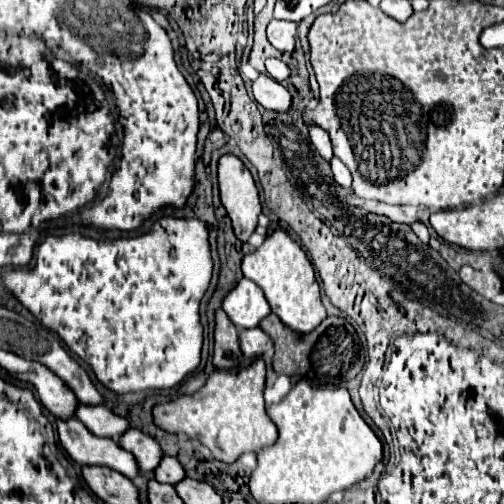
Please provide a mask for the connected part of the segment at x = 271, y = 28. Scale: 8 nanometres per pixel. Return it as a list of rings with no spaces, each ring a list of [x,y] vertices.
[[[272,20],[268,24],[268,40],[280,52],[294,52],[296,46],[296,24],[284,20]]]

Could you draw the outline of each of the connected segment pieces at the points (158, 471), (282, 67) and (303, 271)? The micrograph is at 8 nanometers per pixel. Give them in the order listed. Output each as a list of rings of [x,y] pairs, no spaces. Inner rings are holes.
[[[162,456],[158,468],[154,468],[154,478],[158,482],[164,482],[164,484],[176,484],[184,478],[184,470],[180,466],[180,462],[172,456]]]
[[[278,58],[266,60],[266,70],[268,70],[268,74],[270,74],[274,80],[284,80],[284,78],[288,78],[288,74],[290,74],[290,68],[288,68],[282,60],[278,60]]]
[[[276,230],[258,250],[246,254],[242,260],[242,272],[264,290],[272,312],[292,330],[308,334],[326,318],[326,308],[320,300],[320,286],[316,282],[314,268],[304,250],[284,230]]]

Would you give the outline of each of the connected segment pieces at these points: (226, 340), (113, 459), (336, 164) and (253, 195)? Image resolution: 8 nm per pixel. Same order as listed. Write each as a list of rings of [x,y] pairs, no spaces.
[[[224,310],[216,312],[214,330],[214,366],[218,370],[238,368],[242,362],[242,352],[238,348],[238,332]]]
[[[56,420],[58,438],[68,456],[80,466],[108,466],[128,478],[138,476],[138,464],[130,452],[118,448],[118,444],[110,438],[94,436],[80,420]]]
[[[332,156],[330,160],[330,166],[332,166],[332,174],[334,174],[334,180],[340,184],[340,186],[350,186],[352,184],[352,176],[350,176],[350,170],[344,166],[342,160],[338,160],[336,156]]]
[[[224,154],[218,162],[220,198],[228,210],[238,240],[246,242],[256,228],[258,214],[262,212],[258,188],[250,170],[234,154]]]

